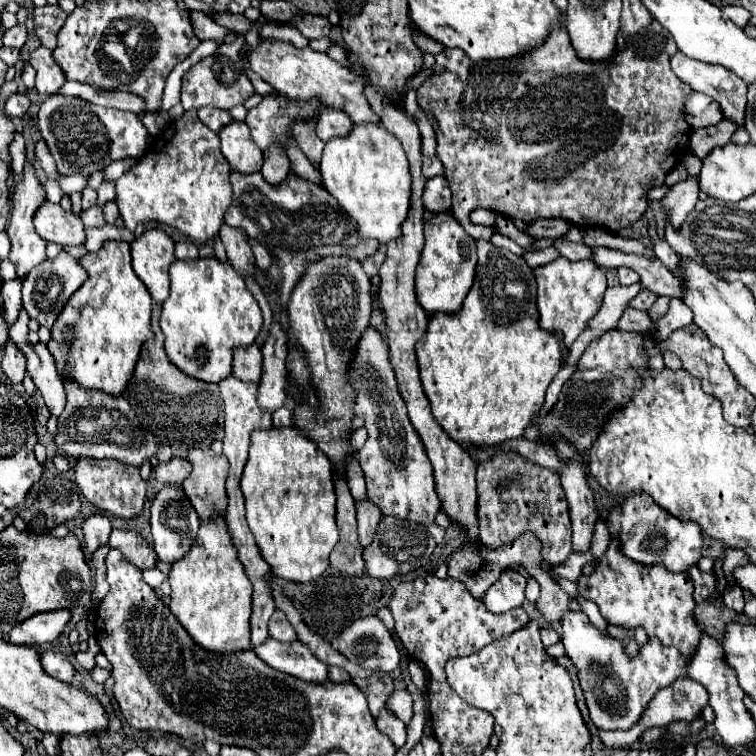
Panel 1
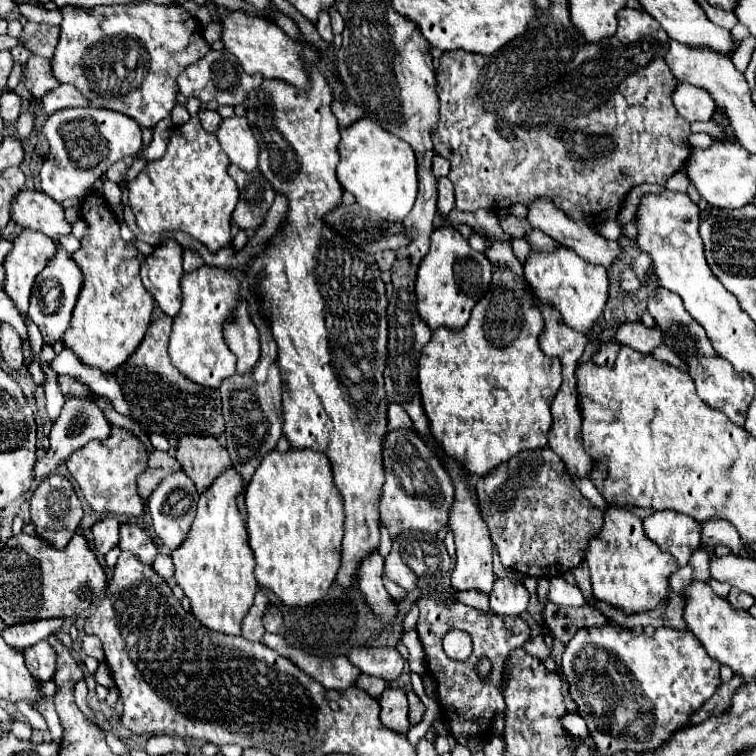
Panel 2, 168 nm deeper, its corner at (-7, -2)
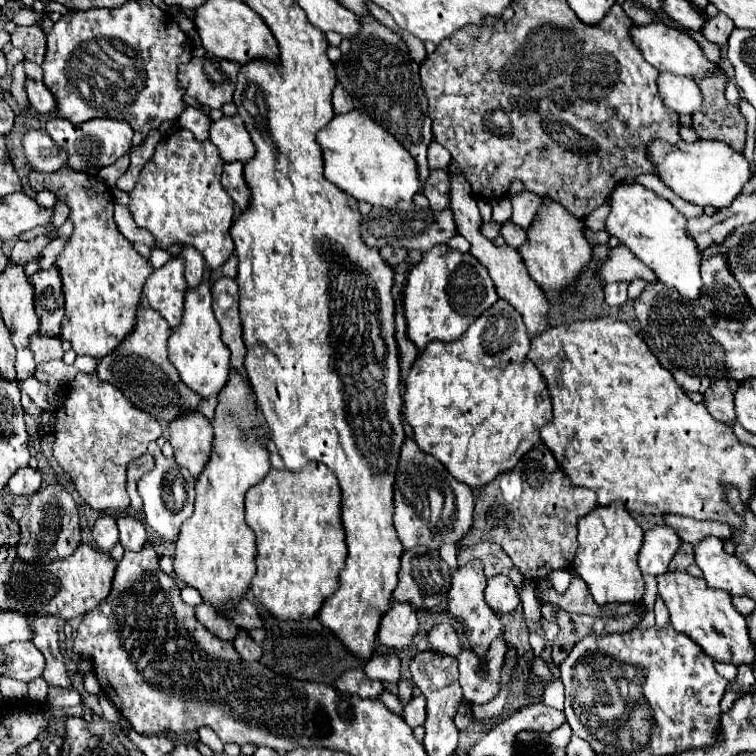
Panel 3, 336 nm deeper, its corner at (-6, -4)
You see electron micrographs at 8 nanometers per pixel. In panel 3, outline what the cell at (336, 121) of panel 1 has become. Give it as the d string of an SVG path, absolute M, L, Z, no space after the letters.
M339 85L333 91L333 109L335 113L349 113L353 109L353 101L349 99L349 95L345 95L345 89L341 89Z

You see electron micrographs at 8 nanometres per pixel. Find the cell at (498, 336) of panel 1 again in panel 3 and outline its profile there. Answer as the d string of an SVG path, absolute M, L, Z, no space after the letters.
M499 299L491 309L487 309L481 317L477 317L473 321L473 325L465 331L465 335L457 341L451 341L451 343L443 343L443 341L431 341L425 351L421 353L421 357L415 359L415 363L411 365L411 371L409 375L405 377L405 395L403 395L403 415L405 415L405 421L411 425L413 429L413 439L417 441L417 445L421 447L421 451L425 453L431 453L437 461L441 461L445 465L445 469L455 477L459 479L461 483L467 483L471 489L479 489L479 487L485 487L485 483L493 481L497 475L513 469L521 455L525 455L533 445L539 443L539 429L543 425L547 425L551 421L551 397L549 397L549 391L545 387L545 379L539 375L537 367L527 359L527 353L529 353L529 335L525 331L525 325L523 325L523 319L521 319L521 313L517 309L513 309L507 301Z

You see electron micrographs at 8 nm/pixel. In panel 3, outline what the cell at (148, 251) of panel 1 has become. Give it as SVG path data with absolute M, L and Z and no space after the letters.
M173 257L167 265L155 269L143 287L151 309L155 309L169 323L171 329L175 329L181 323L185 291L187 283L183 277L181 257Z

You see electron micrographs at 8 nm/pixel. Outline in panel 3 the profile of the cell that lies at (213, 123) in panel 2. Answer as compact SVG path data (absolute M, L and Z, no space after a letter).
M187 107L181 113L181 117L179 117L179 125L183 129L189 129L199 141L205 141L209 137L209 125L211 125L211 121L197 107Z

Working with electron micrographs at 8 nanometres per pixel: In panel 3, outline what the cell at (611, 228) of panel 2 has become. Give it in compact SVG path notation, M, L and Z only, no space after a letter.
M587 228L585 231L586 239L592 245L601 245L605 244L609 241L610 235L605 230L600 231L592 231L591 229Z

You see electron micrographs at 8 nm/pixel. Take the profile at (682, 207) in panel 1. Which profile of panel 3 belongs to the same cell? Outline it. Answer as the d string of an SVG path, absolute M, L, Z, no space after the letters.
M619 183L609 193L609 201L611 211L605 219L605 231L617 237L621 245L629 247L649 269L653 269L661 283L675 287L687 299L699 299L703 285L699 275L701 253L687 233L687 219L667 199L639 183Z

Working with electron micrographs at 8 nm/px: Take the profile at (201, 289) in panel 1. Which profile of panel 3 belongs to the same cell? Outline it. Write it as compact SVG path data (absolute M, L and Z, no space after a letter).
M201 283L197 289L189 289L185 295L185 313L179 327L169 337L169 361L175 365L181 381L201 397L217 395L229 377L229 349L221 341L221 327L211 307L211 287Z

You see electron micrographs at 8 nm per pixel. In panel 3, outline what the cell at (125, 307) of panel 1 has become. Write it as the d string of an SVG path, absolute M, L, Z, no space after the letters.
M63 167L57 173L29 173L33 191L51 191L57 201L69 207L73 235L59 253L55 265L61 273L65 295L65 319L61 339L73 345L77 355L101 359L109 355L133 329L143 285L153 273L149 259L141 257L119 233L113 221L113 195L109 185L97 175Z

